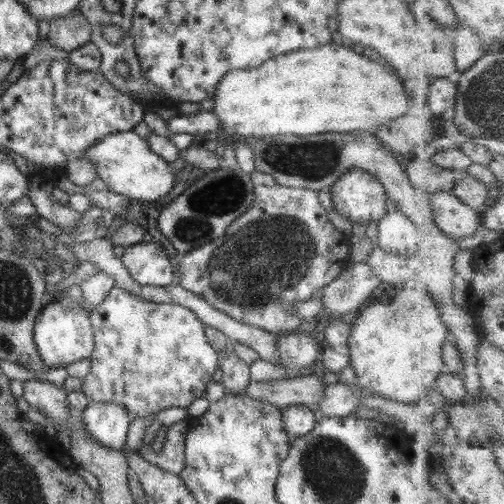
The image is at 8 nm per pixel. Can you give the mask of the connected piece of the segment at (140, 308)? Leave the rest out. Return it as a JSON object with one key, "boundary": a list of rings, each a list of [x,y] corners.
{"boundary":[[[113,287],[101,304],[88,313],[93,337],[93,351],[89,358],[88,373],[82,378],[80,391],[90,402],[114,402],[122,406],[130,419],[139,422],[148,414],[163,408],[186,408],[195,398],[204,394],[207,382],[216,372],[219,356],[208,344],[202,331],[202,322],[183,306],[149,302],[121,288]]]}

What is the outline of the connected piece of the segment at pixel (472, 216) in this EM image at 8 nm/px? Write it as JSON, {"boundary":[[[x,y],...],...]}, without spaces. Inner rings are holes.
{"boundary":[[[450,191],[430,194],[436,226],[453,239],[473,238],[482,229],[483,211],[475,210]]]}

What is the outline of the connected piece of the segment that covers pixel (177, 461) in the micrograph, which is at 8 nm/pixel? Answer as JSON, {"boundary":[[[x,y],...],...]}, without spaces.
{"boundary":[[[187,415],[168,426],[165,441],[157,454],[142,442],[138,448],[140,457],[165,472],[178,475],[184,467],[184,442],[190,419]]]}

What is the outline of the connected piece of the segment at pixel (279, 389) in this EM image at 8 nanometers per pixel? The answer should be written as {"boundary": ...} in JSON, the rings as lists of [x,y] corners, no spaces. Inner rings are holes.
{"boundary":[[[303,375],[303,376],[295,376],[293,378],[284,378],[279,380],[269,380],[269,381],[255,381],[248,380],[247,384],[244,388],[244,393],[255,400],[264,400],[273,406],[276,406],[279,409],[285,408],[289,405],[303,405],[309,407],[313,412],[317,412],[317,418],[321,418],[320,414],[318,414],[318,410],[316,410],[319,400],[323,398],[324,393],[324,381],[322,379],[318,380],[316,375]]]}

